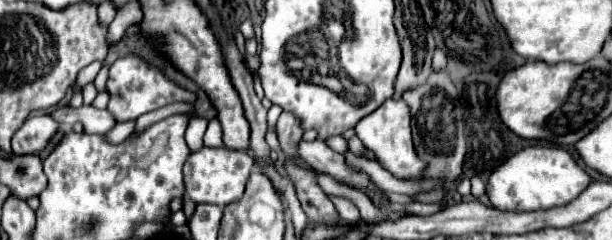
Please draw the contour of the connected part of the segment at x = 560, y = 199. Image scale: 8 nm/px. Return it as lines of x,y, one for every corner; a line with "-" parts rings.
526,147
490,175
488,197
502,211
540,211
568,205
590,183
592,177
576,163
570,151
562,147

